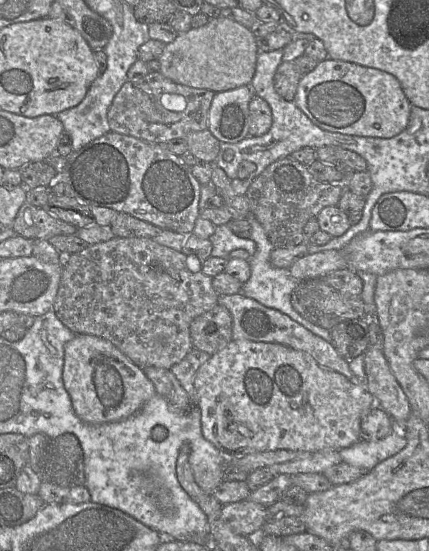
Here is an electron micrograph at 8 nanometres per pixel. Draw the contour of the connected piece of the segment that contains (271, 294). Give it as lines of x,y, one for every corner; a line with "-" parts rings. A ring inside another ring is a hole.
249,214
246,220
251,224
252,232
251,239
256,243
256,251
250,256
249,263
251,268
250,278
242,285
241,292
244,296
254,299
260,304
278,310
279,312
287,315
293,321
297,322
305,329
324,339
331,344
332,338
330,332
319,326
312,324
298,314
291,305
291,293
296,287
298,280
295,279
287,268
278,268
272,265
270,255
275,248
268,239
263,226
255,219
254,216

